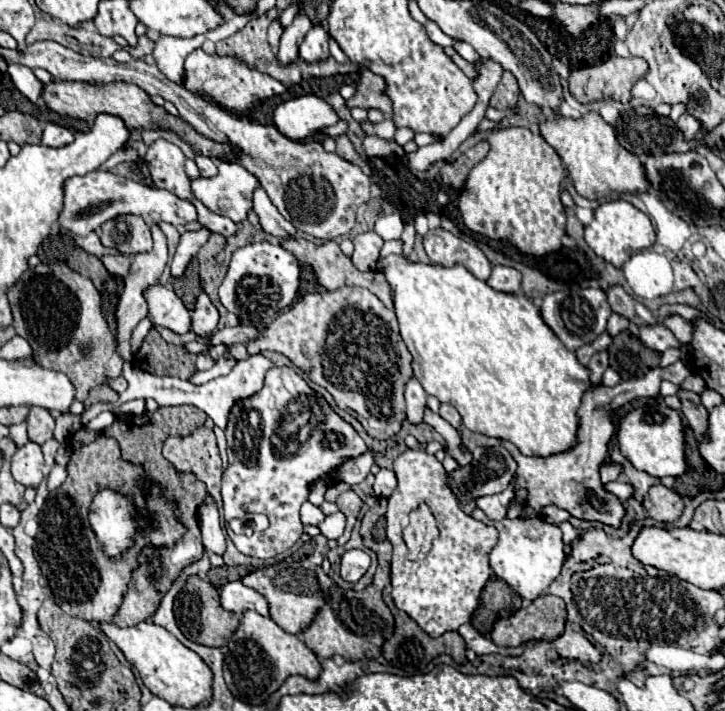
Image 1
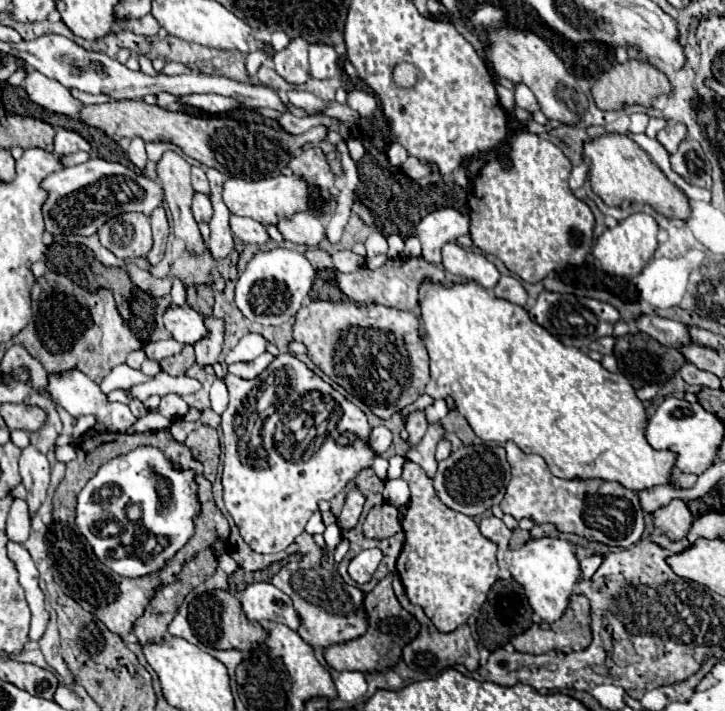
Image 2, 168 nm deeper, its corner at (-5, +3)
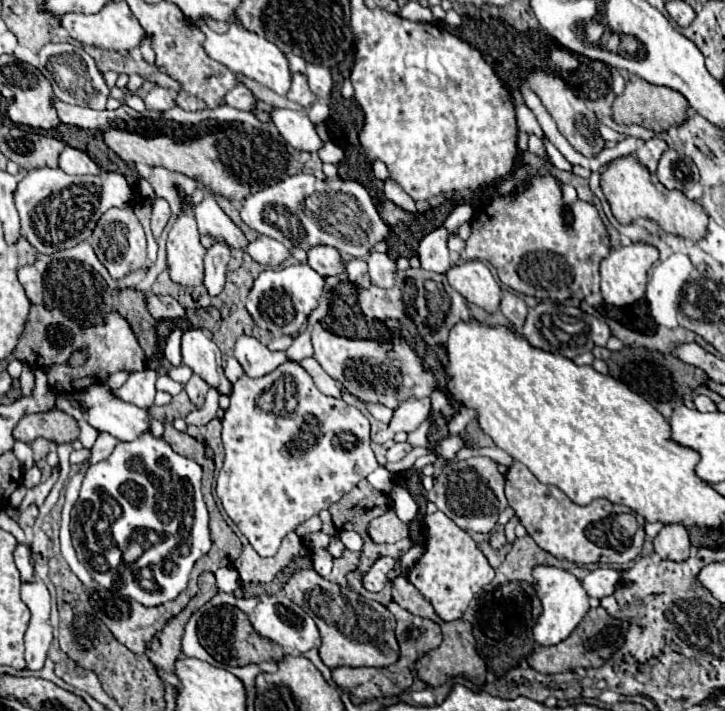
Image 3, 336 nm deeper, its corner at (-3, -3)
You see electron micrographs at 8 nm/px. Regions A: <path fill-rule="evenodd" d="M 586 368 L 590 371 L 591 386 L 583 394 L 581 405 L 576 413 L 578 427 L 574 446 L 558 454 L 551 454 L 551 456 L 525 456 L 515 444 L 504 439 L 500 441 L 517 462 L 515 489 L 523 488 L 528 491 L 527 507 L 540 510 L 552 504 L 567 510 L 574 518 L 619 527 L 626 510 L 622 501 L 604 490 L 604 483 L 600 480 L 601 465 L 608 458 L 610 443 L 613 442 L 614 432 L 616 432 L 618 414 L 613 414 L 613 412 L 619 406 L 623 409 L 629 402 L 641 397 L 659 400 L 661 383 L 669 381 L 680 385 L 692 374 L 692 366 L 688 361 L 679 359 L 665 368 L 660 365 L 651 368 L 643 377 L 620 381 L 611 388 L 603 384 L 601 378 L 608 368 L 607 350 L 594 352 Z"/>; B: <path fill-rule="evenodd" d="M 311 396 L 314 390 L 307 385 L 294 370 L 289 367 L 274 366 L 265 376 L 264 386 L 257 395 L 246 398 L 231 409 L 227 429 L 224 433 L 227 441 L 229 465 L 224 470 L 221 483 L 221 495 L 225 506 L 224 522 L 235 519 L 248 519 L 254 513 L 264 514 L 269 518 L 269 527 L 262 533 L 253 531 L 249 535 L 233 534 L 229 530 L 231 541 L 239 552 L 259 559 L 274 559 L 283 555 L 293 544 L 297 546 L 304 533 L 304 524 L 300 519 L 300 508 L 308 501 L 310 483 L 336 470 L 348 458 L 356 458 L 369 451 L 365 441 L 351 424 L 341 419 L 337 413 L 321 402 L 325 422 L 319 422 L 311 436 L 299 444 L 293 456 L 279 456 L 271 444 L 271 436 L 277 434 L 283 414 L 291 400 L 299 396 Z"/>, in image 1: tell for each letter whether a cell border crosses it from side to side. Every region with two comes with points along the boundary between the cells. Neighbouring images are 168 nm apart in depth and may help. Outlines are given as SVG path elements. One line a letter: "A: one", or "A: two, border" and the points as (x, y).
A: one
B: one

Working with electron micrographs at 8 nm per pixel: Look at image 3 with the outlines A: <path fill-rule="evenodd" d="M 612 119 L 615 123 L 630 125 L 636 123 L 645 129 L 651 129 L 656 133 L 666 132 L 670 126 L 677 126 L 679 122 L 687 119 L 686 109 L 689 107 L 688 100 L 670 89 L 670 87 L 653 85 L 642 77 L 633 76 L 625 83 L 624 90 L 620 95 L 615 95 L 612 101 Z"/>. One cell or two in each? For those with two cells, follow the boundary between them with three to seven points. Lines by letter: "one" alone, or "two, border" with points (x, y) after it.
A: one

